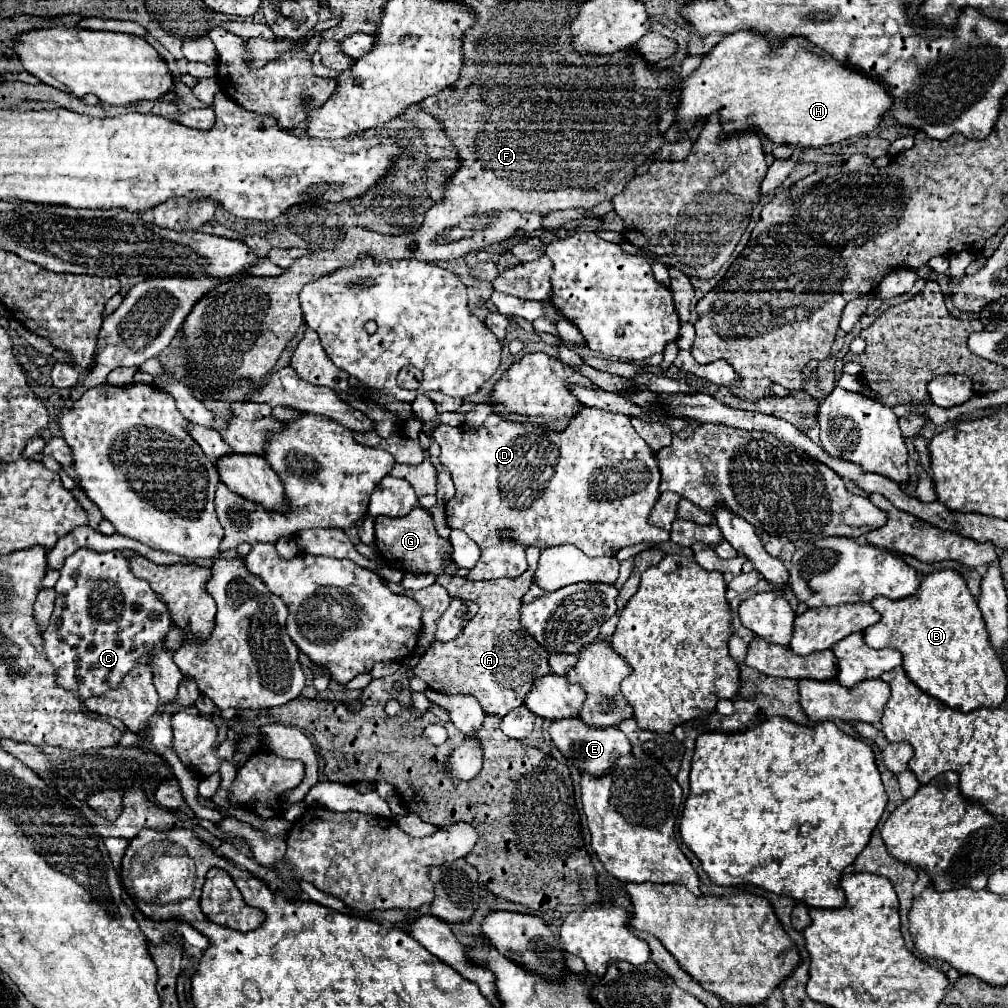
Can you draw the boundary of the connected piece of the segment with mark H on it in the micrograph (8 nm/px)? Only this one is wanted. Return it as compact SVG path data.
M753 30L725 36L713 50L707 52L693 76L683 80L681 84L677 108L681 130L689 130L699 116L707 118L709 114L719 110L725 132L731 134L753 128L757 132L763 132L773 142L787 142L791 146L819 148L825 144L841 142L849 136L873 132L883 120L885 112L889 112L889 108L893 106L887 86L875 76L865 76L861 70L849 68L839 60L833 60L833 56L817 54L815 50L817 48L809 44L809 40L799 36L787 36L777 46L771 46L767 36L761 36L761 32Z

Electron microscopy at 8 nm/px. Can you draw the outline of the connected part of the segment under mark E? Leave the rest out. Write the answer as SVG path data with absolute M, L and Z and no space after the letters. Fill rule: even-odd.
M581 718L555 720L549 728L549 736L563 756L567 756L581 772L593 776L603 776L613 766L617 752L631 752L631 742L619 728L589 728Z

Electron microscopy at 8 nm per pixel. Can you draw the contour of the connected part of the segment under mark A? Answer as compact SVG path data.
M535 546L527 548L528 568L519 578L499 578L473 582L461 576L439 574L441 584L449 596L471 600L479 606L473 622L467 624L465 632L451 642L433 642L423 654L419 664L413 668L427 686L443 694L471 694L479 700L485 712L505 716L509 710L519 708L533 686L533 682L549 674L549 654L545 648L521 628L521 600L533 582L541 550Z

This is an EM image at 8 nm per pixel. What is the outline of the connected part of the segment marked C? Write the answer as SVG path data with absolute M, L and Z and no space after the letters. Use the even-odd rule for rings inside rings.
M89 548L77 550L65 560L61 578L55 584L55 592L55 610L51 614L47 630L43 632L43 648L49 656L49 662L57 668L57 684L61 684L61 688L69 692L75 692L81 702L91 696L101 696L103 692L109 692L109 688L117 688L117 684L121 684L121 680L133 670L133 666L137 666L139 658L147 656L153 646L159 644L165 634L175 628L167 604L151 590L147 580L133 576L127 558L117 550L103 554ZM95 590L101 592L99 602L93 598Z

